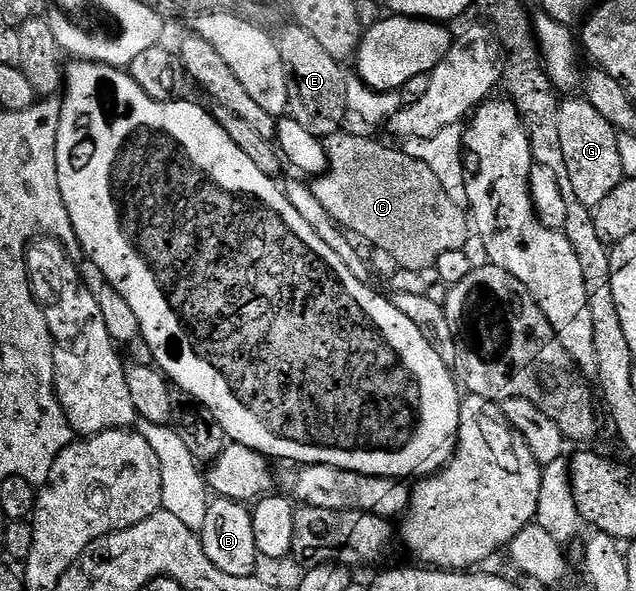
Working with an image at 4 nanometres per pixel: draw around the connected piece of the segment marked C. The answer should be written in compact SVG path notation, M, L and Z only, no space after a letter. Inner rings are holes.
M341 129L336 134L327 136L326 148L328 168L324 174L320 175L311 184L311 188L314 197L318 197L318 201L322 201L326 213L330 213L330 217L335 223L343 227L345 232L351 233L357 240L365 239L373 248L386 249L395 258L399 268L418 272L427 272L429 269L435 268L436 262L443 254L451 250L465 250L469 246L467 243L468 231L470 235L470 219L466 214L465 208L459 203L450 201L450 197L446 197L446 189L442 189L442 185L438 182L438 177L434 177L433 171L426 165L422 165L422 161L410 157L399 146L387 147L386 144L379 143L376 139L367 139L364 135L351 135L348 129Z

